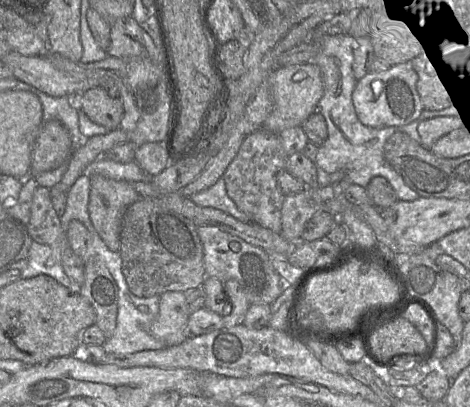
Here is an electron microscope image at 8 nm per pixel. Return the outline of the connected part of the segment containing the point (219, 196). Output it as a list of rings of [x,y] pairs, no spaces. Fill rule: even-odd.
[[[223,177],[211,187],[191,195],[190,199],[198,206],[216,208],[236,219],[250,222],[250,216],[243,213],[228,196]]]

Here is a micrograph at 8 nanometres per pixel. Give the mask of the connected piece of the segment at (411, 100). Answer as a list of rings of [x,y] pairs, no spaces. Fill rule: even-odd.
[[[410,61],[390,66],[385,71],[370,71],[357,81],[352,95],[353,105],[360,122],[368,127],[383,128],[407,125],[423,111],[417,92],[417,73]]]

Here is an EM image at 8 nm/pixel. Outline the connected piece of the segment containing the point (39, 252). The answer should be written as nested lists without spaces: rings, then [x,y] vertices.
[[[33,241],[28,251],[27,264],[20,271],[20,278],[32,278],[40,274],[54,278],[75,293],[80,292],[80,286],[74,283],[63,269],[59,247]]]

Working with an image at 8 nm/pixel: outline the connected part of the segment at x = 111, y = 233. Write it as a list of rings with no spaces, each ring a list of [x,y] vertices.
[[[93,175],[88,203],[91,222],[107,247],[120,250],[122,217],[128,206],[140,198],[133,184]]]

